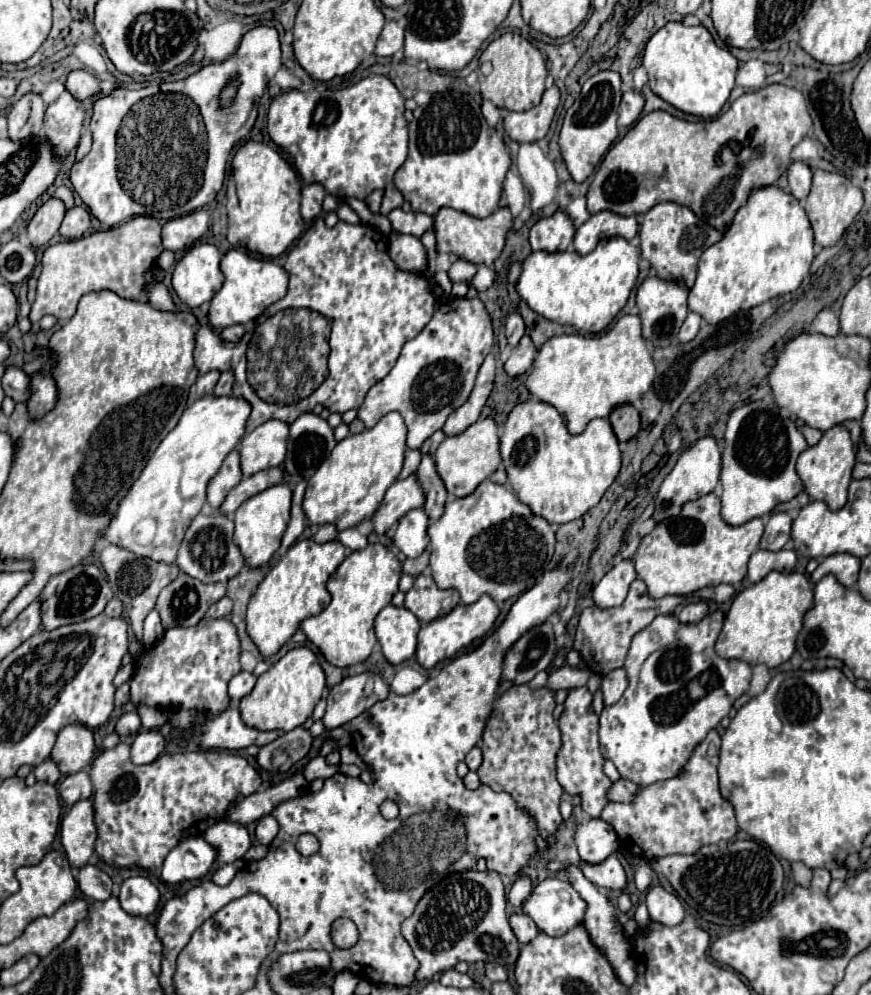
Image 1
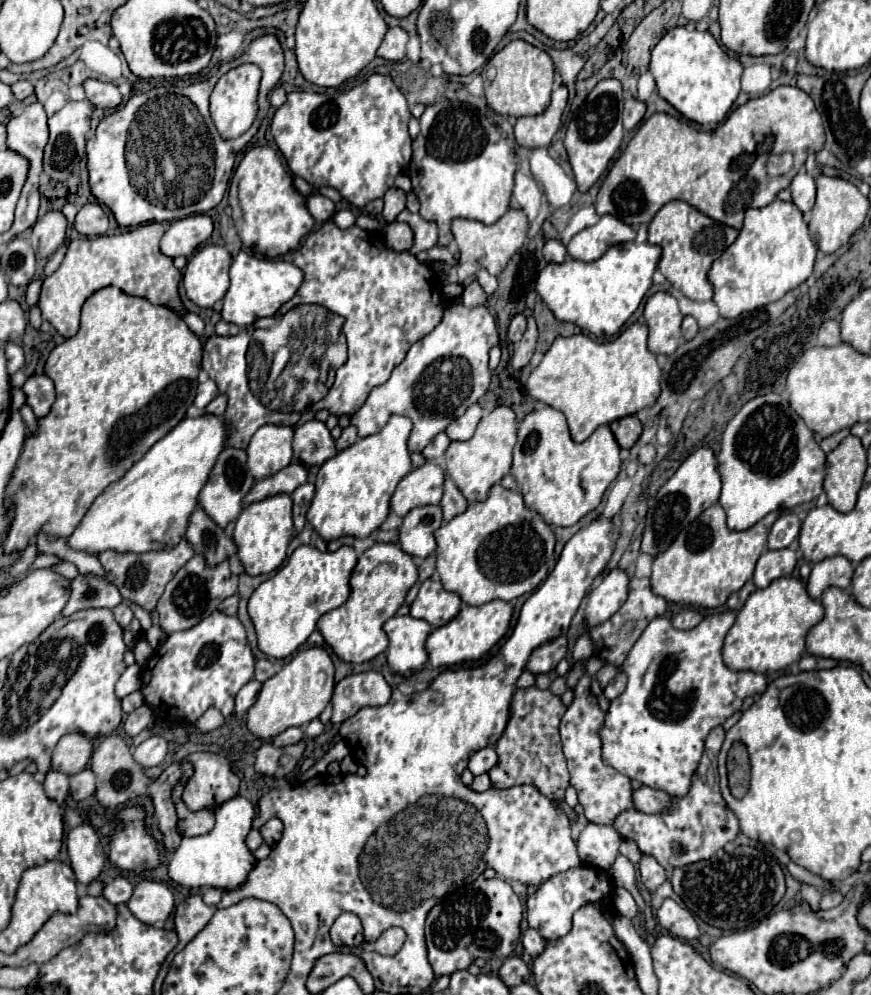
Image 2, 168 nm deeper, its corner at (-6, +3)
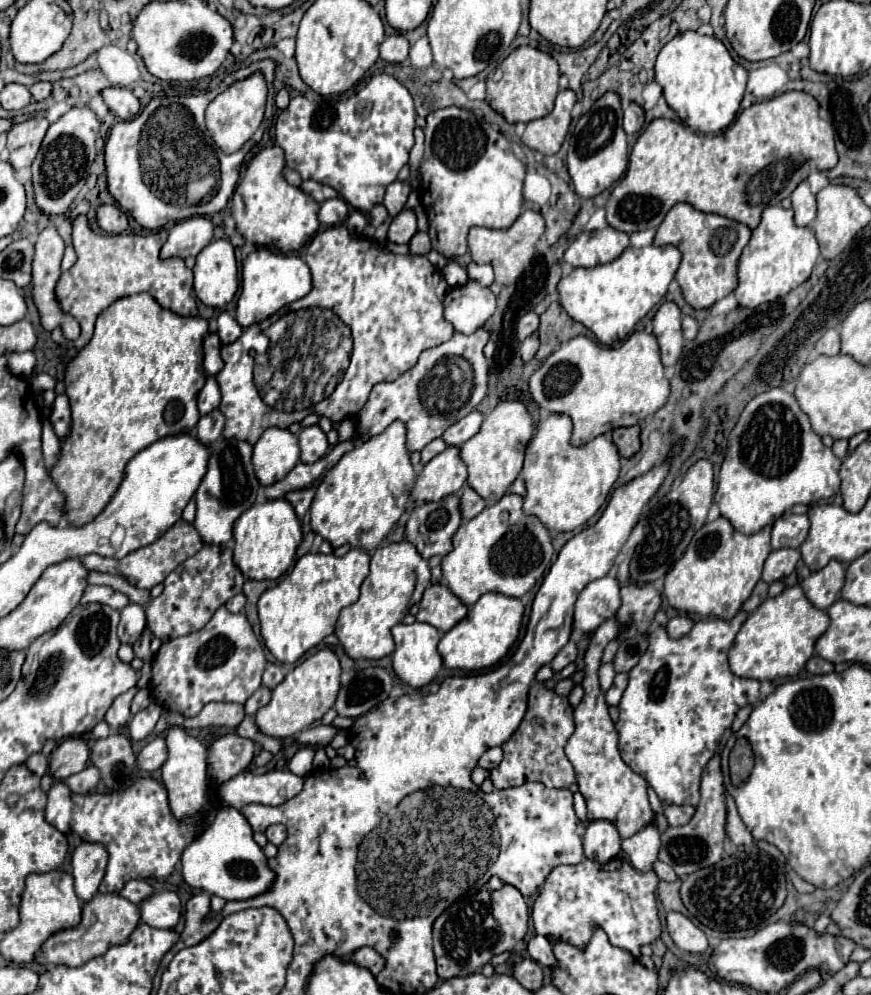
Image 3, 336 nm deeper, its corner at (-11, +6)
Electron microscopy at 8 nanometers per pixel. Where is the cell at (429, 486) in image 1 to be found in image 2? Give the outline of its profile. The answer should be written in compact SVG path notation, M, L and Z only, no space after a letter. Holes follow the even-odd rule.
M446 475L446 481L444 481L444 495L442 495L442 501L440 501L440 507L442 507L442 513L444 513L444 521L450 521L452 517L456 517L458 513L462 513L466 509L468 501L464 499L464 495L460 493L460 489L454 485L454 481Z

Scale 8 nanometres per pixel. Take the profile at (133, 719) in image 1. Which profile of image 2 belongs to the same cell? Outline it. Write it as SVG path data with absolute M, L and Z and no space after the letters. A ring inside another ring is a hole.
M142 705L128 715L128 719L124 721L124 731L128 737L134 737L150 725L152 725L152 709L148 705Z

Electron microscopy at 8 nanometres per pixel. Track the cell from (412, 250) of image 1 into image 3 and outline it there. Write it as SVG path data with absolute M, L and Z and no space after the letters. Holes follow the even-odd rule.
M401 210L401 214L397 214L393 220L391 220L391 226L389 226L389 240L395 242L395 244L407 244L413 234L417 232L417 216L415 216L415 210Z

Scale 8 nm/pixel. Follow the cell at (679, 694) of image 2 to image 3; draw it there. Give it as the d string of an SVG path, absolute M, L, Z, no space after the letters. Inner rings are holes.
M739 612L733 620L701 620L695 622L691 634L679 640L667 636L665 628L649 634L649 650L641 656L641 662L629 672L629 686L619 704L619 720L615 724L619 732L619 750L623 762L643 776L647 784L657 792L665 804L699 804L699 782L707 762L715 756L723 732L733 724L739 708L759 702L759 682L749 678L737 678L727 664L727 652L747 620L747 612Z

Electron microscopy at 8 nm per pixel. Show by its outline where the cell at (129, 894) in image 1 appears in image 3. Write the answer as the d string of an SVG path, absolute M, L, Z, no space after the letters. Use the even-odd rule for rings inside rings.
M157 892L139 908L141 920L153 928L175 928L181 918L181 902L175 892Z

